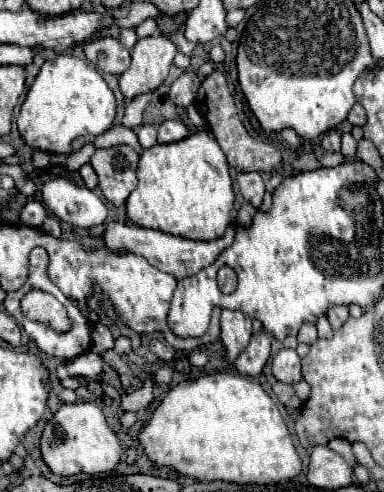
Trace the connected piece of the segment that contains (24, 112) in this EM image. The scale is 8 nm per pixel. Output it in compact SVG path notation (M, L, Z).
M51 56L41 66L19 108L17 126L31 148L49 154L71 154L113 126L115 108L113 92L89 62L77 56Z

